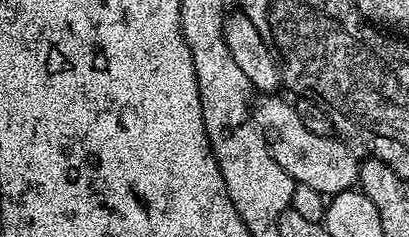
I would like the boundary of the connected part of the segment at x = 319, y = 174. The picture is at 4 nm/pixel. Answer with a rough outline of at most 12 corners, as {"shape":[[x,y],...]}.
{"shape":[[259,94],[251,118],[297,185],[353,188],[357,154],[314,135],[279,94]]}

